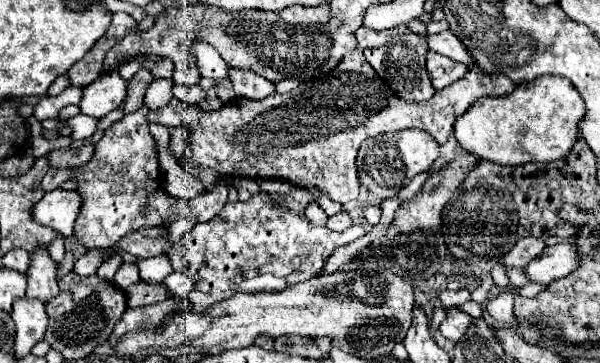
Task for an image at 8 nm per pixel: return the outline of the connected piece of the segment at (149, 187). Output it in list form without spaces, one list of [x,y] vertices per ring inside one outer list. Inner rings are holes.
[[[143,105],[137,113],[125,115],[113,123],[95,145],[93,157],[81,165],[81,173],[74,174],[74,168],[49,169],[42,179],[41,186],[50,192],[63,182],[75,181],[77,191],[83,197],[81,213],[75,221],[75,239],[79,245],[89,249],[113,247],[129,231],[143,227],[171,227],[179,215],[175,211],[175,197],[171,197],[161,185],[161,171],[157,163],[155,139],[149,133],[147,121],[149,109]]]

